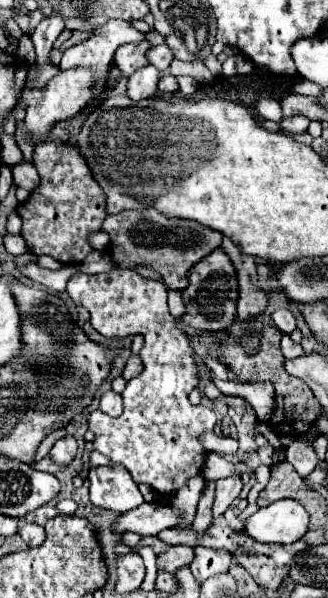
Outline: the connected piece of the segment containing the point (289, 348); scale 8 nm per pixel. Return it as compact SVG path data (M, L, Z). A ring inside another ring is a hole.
M282 334L282 354L286 358L298 358L304 354L304 348L298 342L294 342L288 334Z

